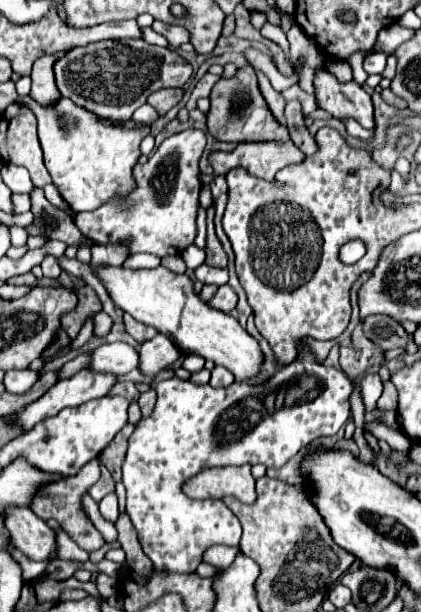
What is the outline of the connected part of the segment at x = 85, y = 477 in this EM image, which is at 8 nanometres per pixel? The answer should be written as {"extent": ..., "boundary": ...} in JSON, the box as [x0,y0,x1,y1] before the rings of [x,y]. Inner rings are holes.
{"extent":[30,459,106,553],"boundary":[[[92,459],[90,463],[86,463],[80,473],[72,475],[72,477],[62,477],[60,481],[52,481],[52,485],[44,485],[44,489],[40,489],[40,493],[36,493],[36,497],[32,499],[32,505],[30,509],[44,521],[48,519],[56,519],[62,529],[88,553],[100,549],[106,541],[104,537],[100,535],[100,531],[90,523],[90,519],[84,515],[82,507],[80,507],[80,499],[82,495],[100,479],[100,463],[98,459]]]}

